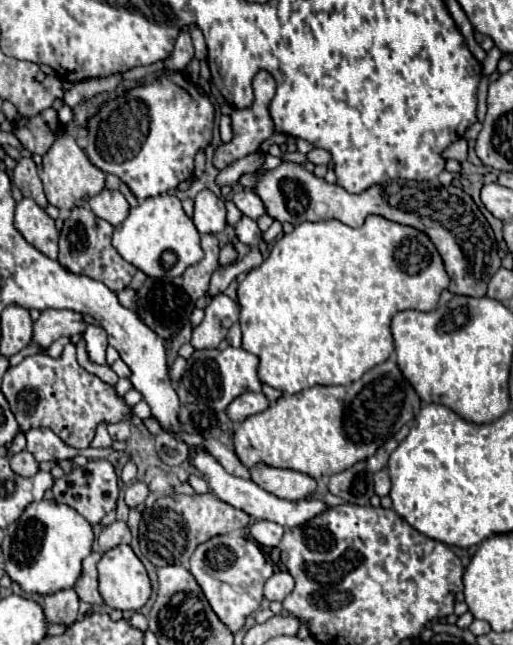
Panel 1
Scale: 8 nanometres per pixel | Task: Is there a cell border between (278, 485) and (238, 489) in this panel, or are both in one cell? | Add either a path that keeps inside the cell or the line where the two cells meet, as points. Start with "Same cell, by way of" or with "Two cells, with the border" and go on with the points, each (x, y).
Two cells, with the border (251, 479), (270, 494), (274, 494), (274, 496), (284, 500), (296, 501), (312, 497)

